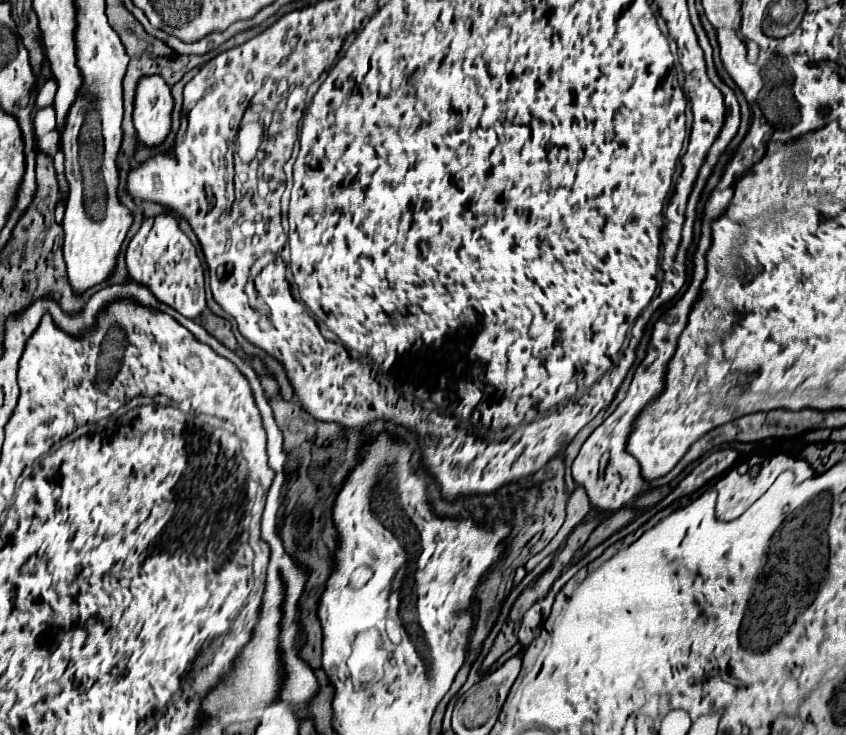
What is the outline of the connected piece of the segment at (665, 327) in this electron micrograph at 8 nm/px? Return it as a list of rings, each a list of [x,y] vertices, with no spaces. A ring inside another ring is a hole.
[[[702,276],[702,280],[696,280],[688,286],[688,290],[684,292],[684,296],[654,324],[654,332],[652,332],[652,340],[650,340],[650,346],[648,346],[648,354],[646,358],[640,362],[640,366],[636,368],[636,374],[634,374],[634,380],[628,388],[628,394],[626,398],[620,402],[620,406],[614,410],[612,414],[612,438],[620,438],[622,442],[628,442],[628,436],[630,436],[630,430],[634,426],[634,422],[638,420],[638,416],[642,414],[642,410],[662,394],[664,390],[664,374],[666,374],[666,366],[670,364],[674,352],[676,352],[676,342],[678,342],[678,336],[682,334],[682,330],[686,328],[686,322],[688,322],[688,314],[690,310],[694,308],[696,300],[700,298],[700,292],[702,292],[702,282],[706,280],[706,276]],[[668,318],[674,318],[674,322],[670,324]]]

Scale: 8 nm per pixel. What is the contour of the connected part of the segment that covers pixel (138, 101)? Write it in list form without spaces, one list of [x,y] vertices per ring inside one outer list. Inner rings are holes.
[[[160,74],[142,76],[134,96],[134,126],[138,138],[148,146],[158,146],[170,132],[170,112],[174,100],[170,86]]]

